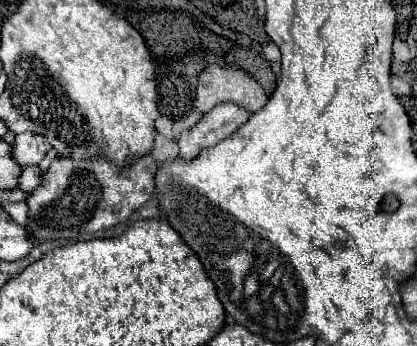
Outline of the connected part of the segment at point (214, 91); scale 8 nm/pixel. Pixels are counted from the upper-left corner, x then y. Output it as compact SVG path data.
M209 65L199 75L195 107L201 113L211 111L223 101L239 103L251 113L259 111L267 103L267 95L261 85L235 65Z

